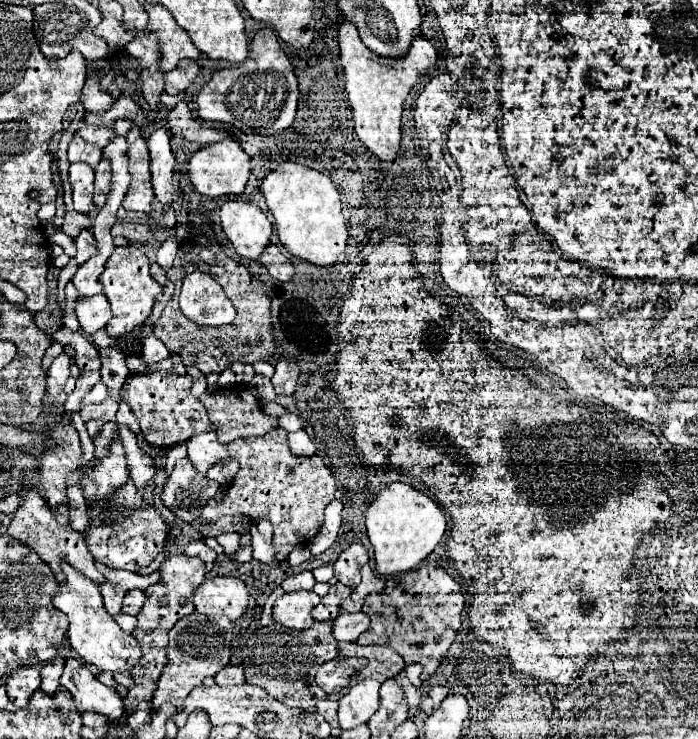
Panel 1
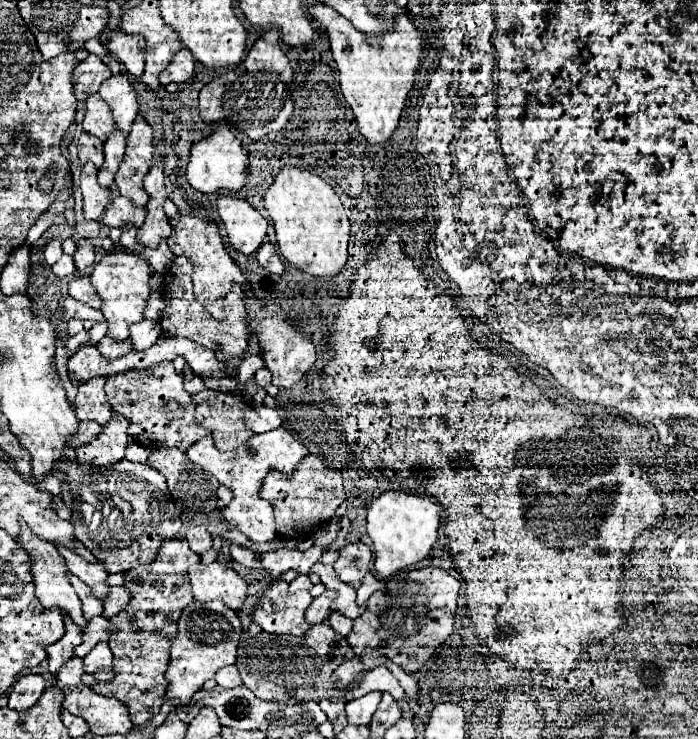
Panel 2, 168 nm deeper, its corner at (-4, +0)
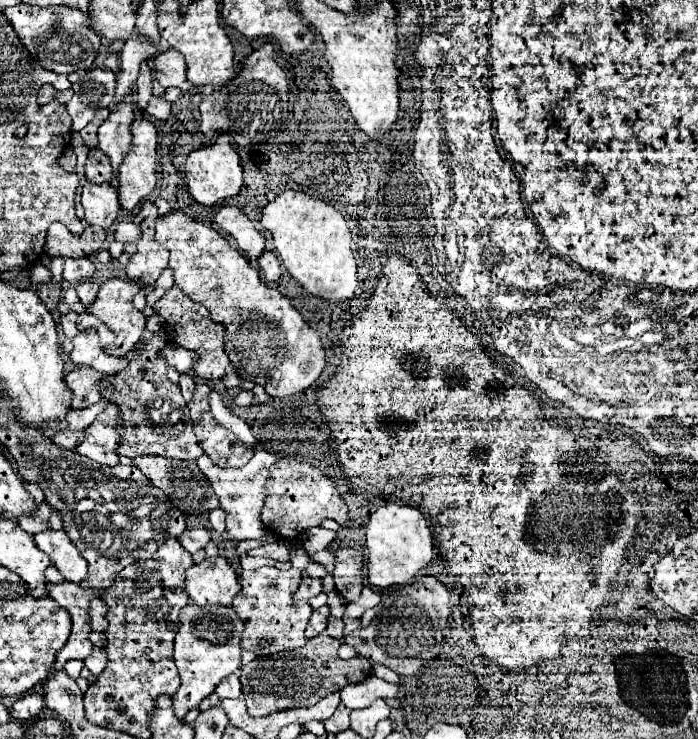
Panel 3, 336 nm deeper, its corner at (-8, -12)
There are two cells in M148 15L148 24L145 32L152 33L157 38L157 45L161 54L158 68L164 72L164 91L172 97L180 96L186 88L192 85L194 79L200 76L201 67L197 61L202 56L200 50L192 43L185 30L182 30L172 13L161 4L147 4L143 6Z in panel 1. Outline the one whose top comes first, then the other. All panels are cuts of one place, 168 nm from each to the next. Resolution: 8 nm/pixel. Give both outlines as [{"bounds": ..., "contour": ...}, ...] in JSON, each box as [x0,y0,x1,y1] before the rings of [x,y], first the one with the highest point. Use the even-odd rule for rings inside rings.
[{"bounds":[143,4,202,72],"contour":[[[147,4],[143,6],[148,15],[145,32],[152,33],[157,38],[157,45],[161,54],[158,68],[161,72],[169,72],[185,59],[198,61],[202,56],[200,50],[192,43],[185,30],[182,30],[172,13],[161,4]]]},{"bounds":[164,59,201,97],"contour":[[[185,59],[164,74],[164,91],[172,97],[180,96],[200,76],[201,67],[197,61]]]}]

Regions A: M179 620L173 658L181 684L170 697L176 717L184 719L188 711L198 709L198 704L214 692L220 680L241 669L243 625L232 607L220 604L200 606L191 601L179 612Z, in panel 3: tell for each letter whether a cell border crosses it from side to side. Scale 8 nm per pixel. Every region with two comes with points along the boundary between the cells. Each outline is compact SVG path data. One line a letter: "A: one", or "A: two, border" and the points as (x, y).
A: one

